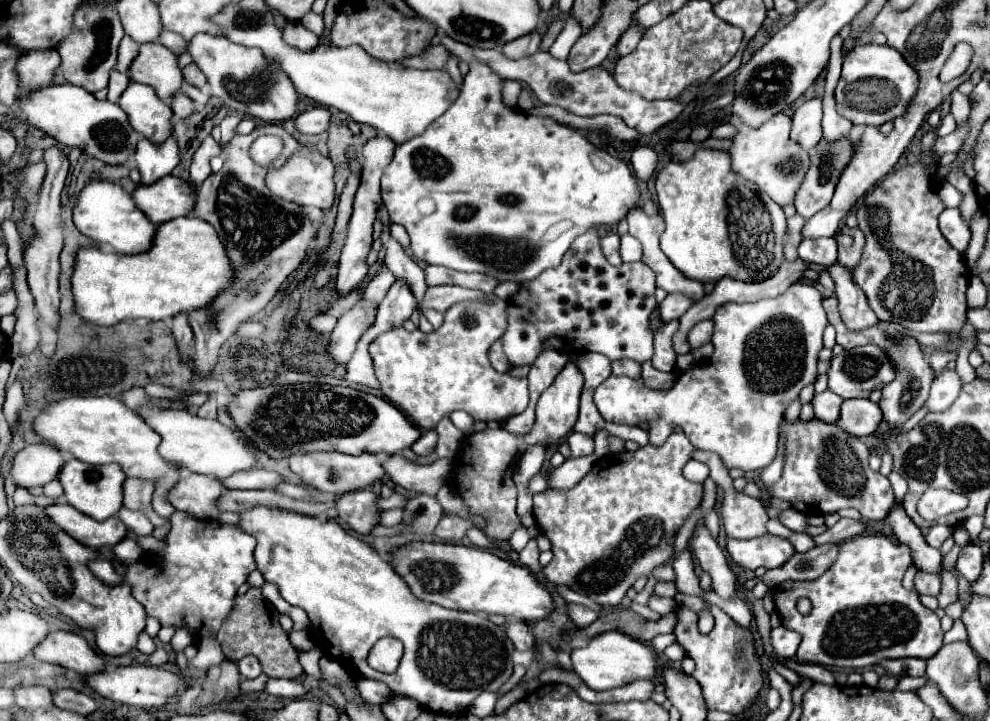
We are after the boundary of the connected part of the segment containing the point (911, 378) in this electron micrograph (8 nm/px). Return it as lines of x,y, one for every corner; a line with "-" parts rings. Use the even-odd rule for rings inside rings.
836,296
832,298
824,298
824,310
828,314
828,322
836,328
836,342
840,346
844,346
844,350
848,348
856,348
856,346
864,346
864,344
874,344
880,346
888,358
892,358
892,364
896,366
896,378
894,382
890,382
888,386
882,388
882,400
880,400
880,408
884,410
884,420
890,424
890,428
902,428
902,424
924,406
928,392
930,392
930,384
934,382
934,374
930,364
926,362
926,356
920,348
920,344
912,338
910,330
904,330
904,326
900,324
892,324
892,322
878,322
876,326
870,326
868,330
862,332
852,332
844,326
840,312
838,312
838,300

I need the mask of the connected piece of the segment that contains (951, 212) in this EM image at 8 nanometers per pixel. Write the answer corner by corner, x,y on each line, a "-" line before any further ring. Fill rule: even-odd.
944,208
942,214
938,216
938,222
940,222
940,230
942,230
944,238
956,250
964,252
970,242
970,228
966,226
960,210
958,208

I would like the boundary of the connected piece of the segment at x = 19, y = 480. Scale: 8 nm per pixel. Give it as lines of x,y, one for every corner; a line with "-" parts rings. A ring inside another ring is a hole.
40,442
40,444
28,444
24,450
20,450
14,456
10,472
18,486
34,488
44,486
50,480
58,478
62,466
64,466
62,454
54,446

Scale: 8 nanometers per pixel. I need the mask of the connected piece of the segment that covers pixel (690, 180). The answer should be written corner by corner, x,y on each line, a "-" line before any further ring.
698,148
686,162
672,158
656,176
656,192
666,222
660,248
684,276
704,284
718,282
724,276
738,278
742,282
762,282
764,278
770,278
784,262
784,210
756,184
748,180
744,182
736,172
732,172
728,152

